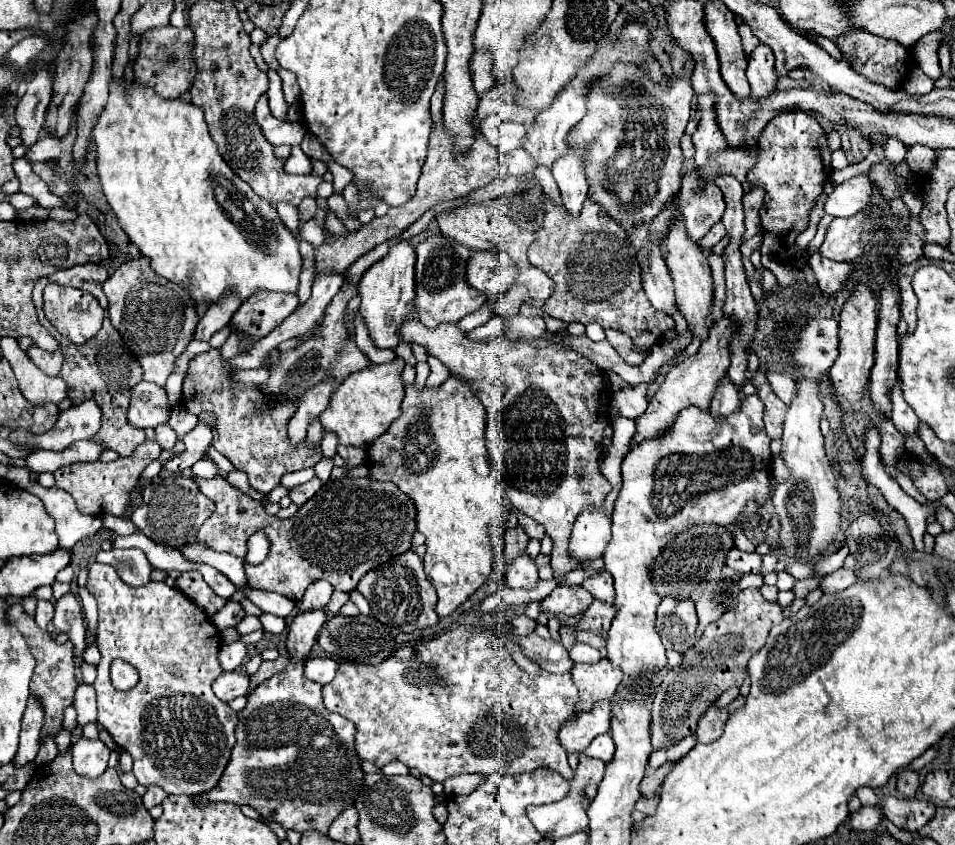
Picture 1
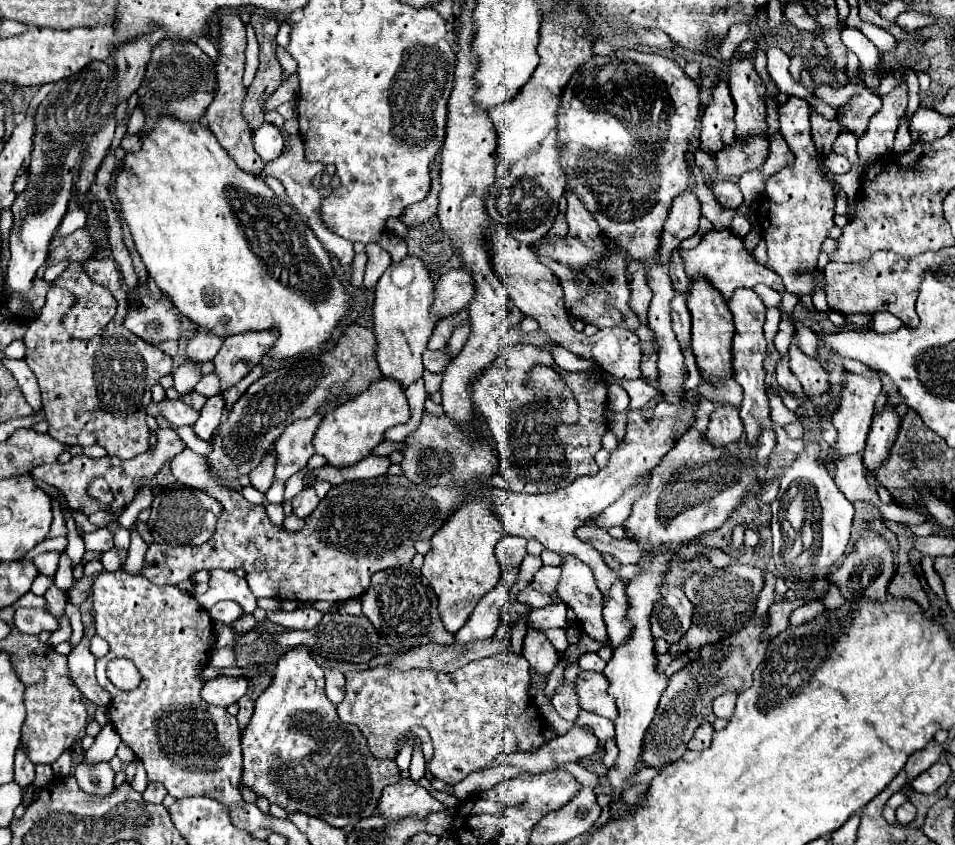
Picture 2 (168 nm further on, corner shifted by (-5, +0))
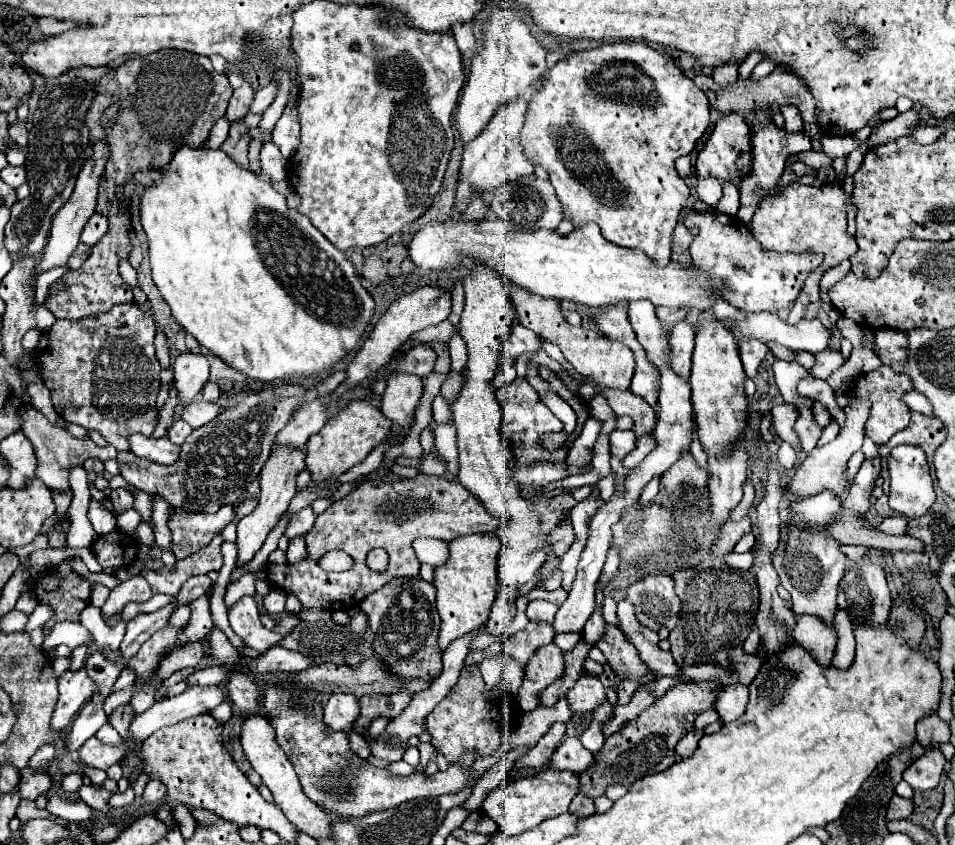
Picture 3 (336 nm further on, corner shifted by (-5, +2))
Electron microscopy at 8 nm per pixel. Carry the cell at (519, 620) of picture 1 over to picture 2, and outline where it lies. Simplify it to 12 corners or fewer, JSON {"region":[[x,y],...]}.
{"region":[[544,632],[526,634],[522,656],[542,676],[560,662]]}

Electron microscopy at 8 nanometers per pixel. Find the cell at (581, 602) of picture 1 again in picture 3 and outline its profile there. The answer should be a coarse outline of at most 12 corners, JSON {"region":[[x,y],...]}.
{"region":[[528,622],[508,636],[504,652],[526,666],[554,638],[548,622]]}

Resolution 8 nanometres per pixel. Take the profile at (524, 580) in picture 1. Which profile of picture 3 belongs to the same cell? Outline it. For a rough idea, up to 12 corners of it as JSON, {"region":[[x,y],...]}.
{"region":[[548,600],[528,602],[526,616],[552,622],[558,606]]}

